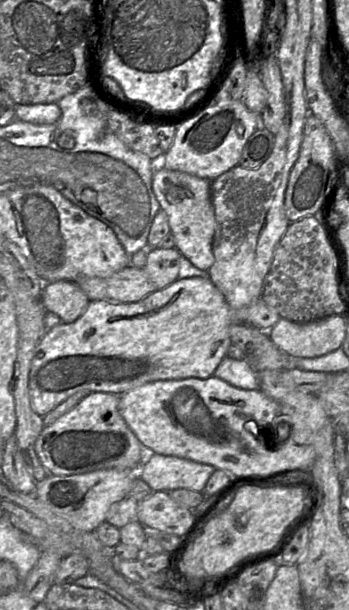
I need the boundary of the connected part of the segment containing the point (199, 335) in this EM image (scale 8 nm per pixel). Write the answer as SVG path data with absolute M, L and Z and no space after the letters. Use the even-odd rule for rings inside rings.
M209 277L177 279L138 302L90 301L85 312L72 323L61 323L46 331L35 349L29 373L29 395L35 413L44 417L78 391L124 394L146 383L186 378L206 379L214 372L232 344L229 326L243 323L269 331L280 315L260 297L251 305L232 310Z

